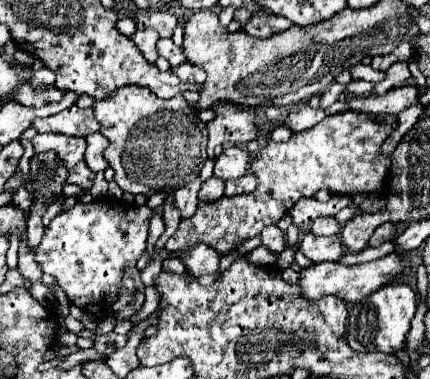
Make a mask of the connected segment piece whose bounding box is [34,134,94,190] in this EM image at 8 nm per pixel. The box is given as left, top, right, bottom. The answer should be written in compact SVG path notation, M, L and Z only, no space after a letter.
M36 134L34 152L54 150L66 162L70 172L68 184L78 184L84 190L90 190L94 184L94 174L84 162L84 142L86 138L68 138L66 134Z

